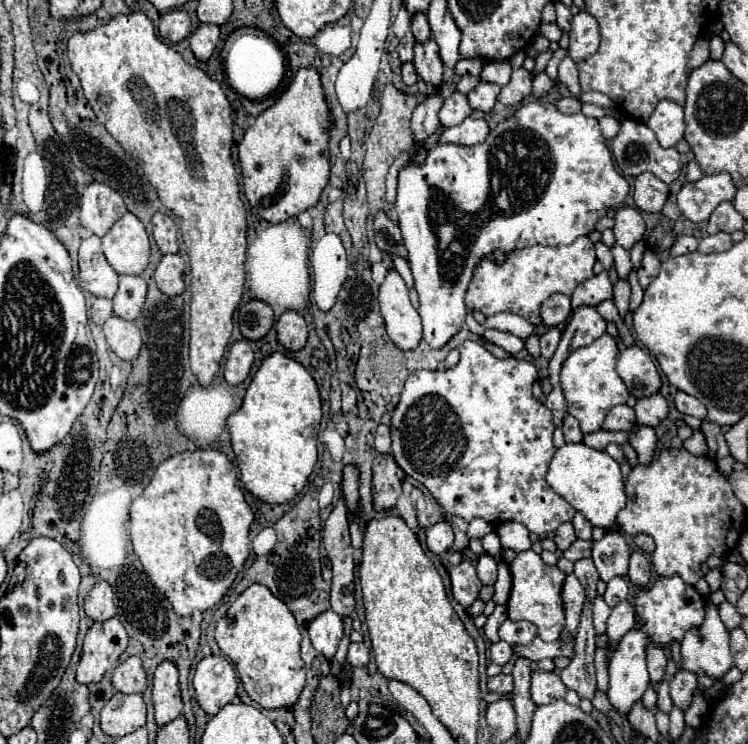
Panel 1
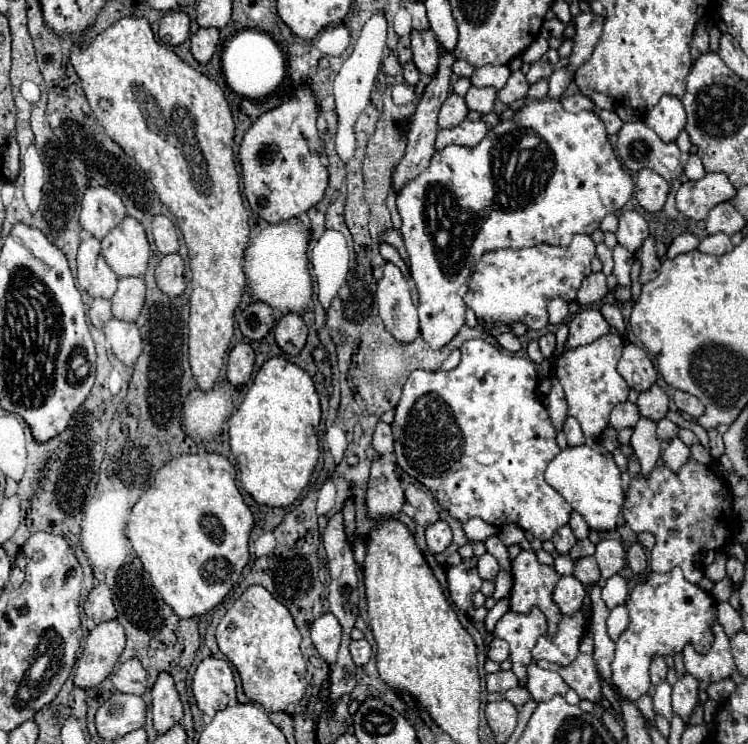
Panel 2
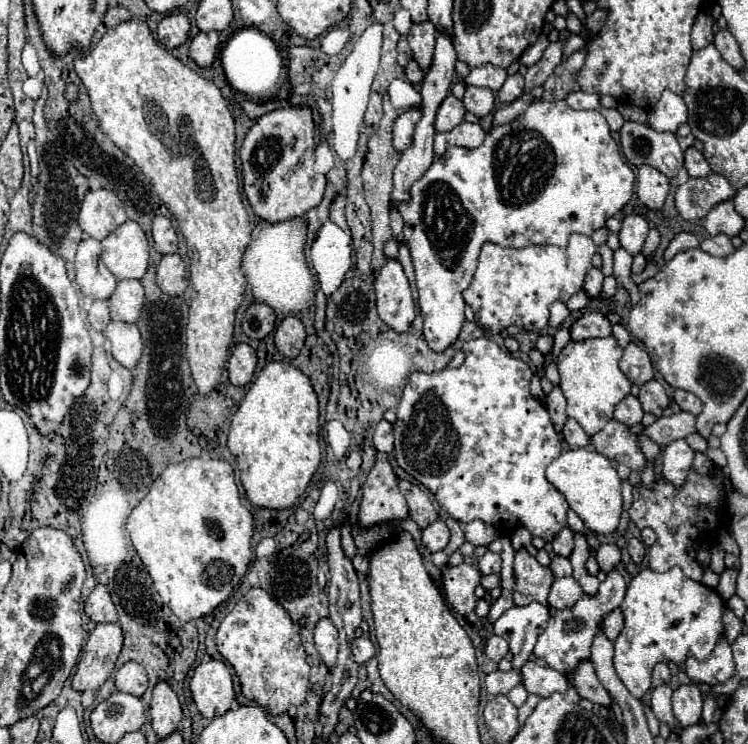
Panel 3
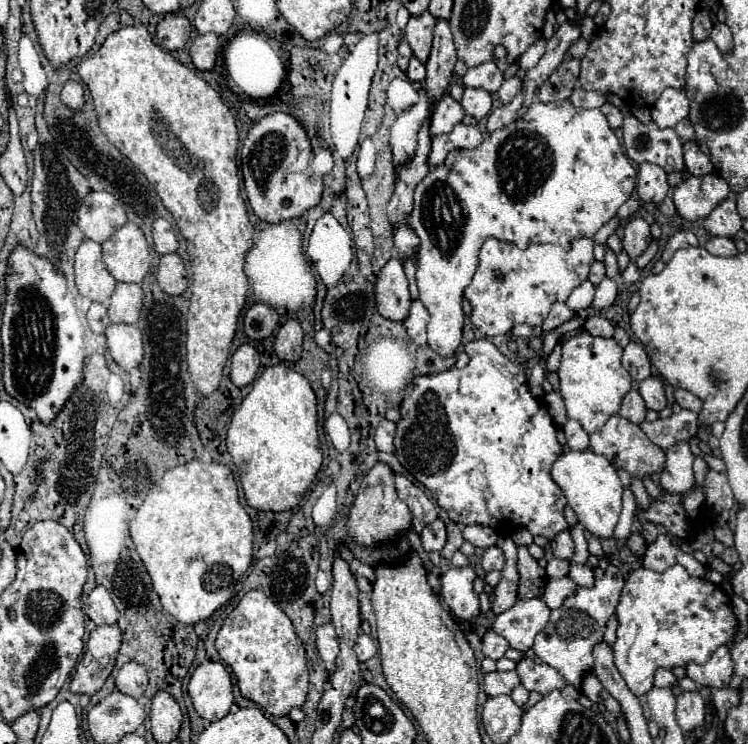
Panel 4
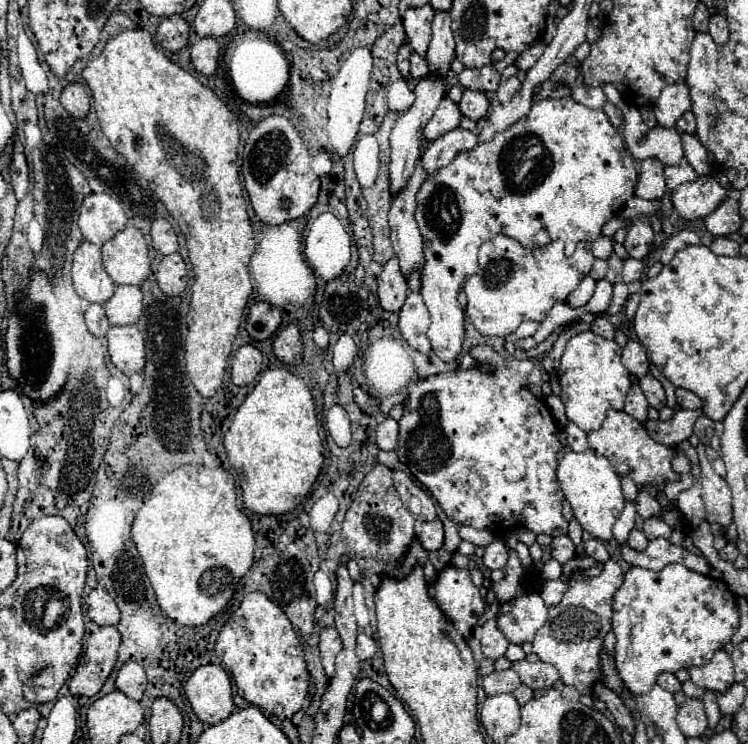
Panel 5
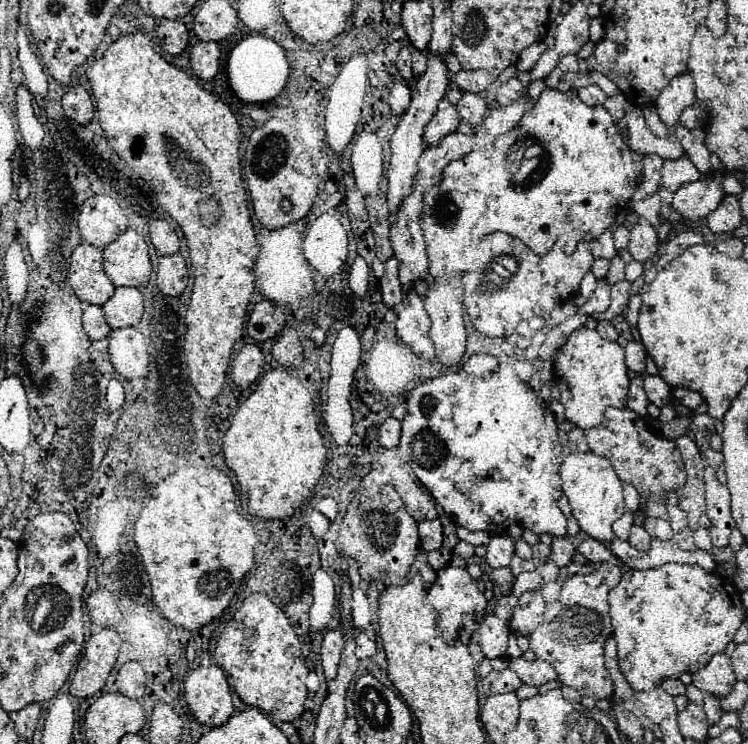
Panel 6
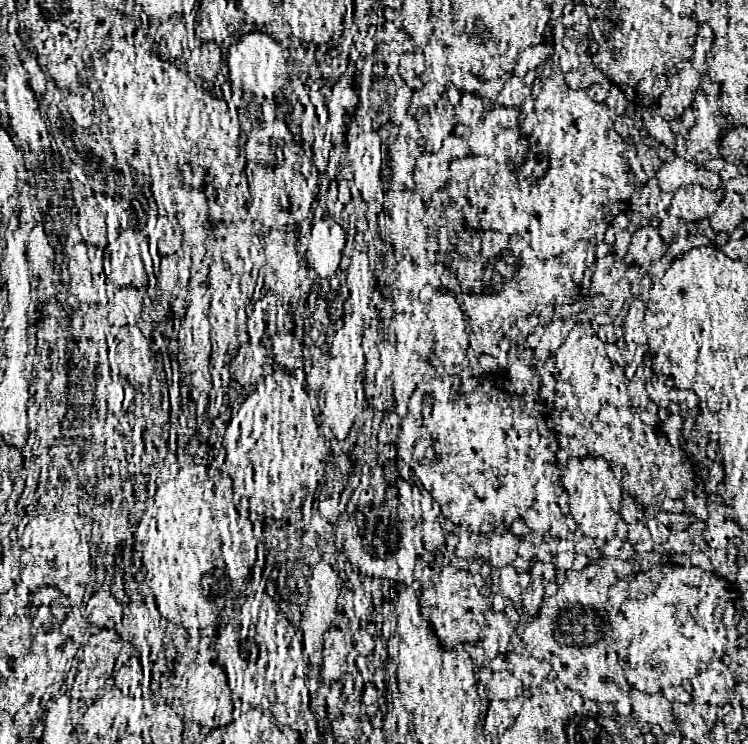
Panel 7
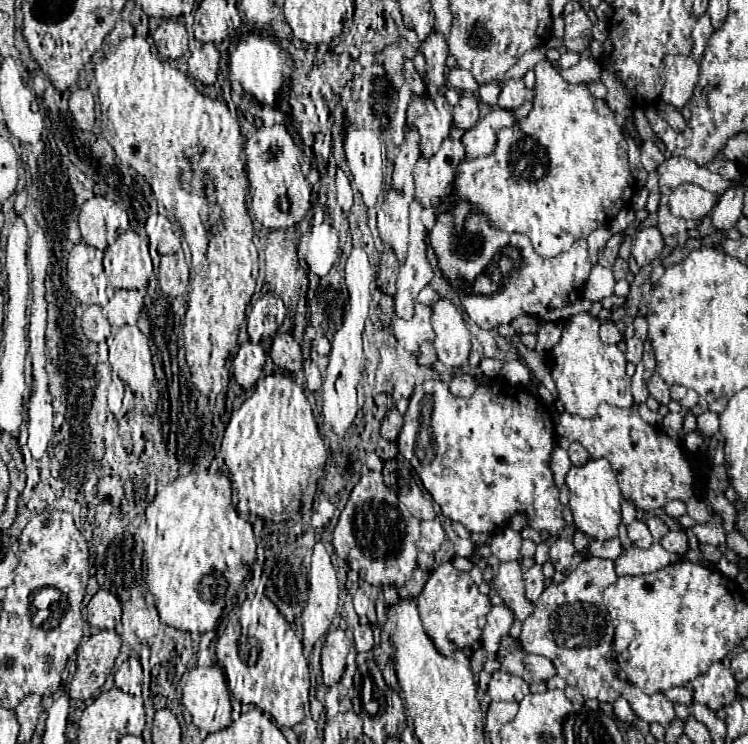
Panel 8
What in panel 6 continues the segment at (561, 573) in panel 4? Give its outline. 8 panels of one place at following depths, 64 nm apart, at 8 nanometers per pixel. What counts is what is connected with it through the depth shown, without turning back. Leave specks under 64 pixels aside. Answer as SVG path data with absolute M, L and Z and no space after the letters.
M544 560L540 566L538 566L538 572L540 576L550 582L550 580L558 580L558 566L552 562L552 560Z

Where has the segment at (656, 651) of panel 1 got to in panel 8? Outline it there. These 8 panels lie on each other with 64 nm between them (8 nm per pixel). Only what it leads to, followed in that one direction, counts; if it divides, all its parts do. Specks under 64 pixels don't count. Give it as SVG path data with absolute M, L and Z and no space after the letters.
M678 686L678 688L670 688L664 692L668 700L676 702L676 704L684 704L684 706L692 706L692 690L688 686Z

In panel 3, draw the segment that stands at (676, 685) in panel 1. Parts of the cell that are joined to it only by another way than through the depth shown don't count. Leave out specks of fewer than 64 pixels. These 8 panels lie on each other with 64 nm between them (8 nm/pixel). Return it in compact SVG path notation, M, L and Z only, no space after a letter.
M696 684L680 686L672 696L672 706L676 720L682 728L698 724L702 718L702 696Z

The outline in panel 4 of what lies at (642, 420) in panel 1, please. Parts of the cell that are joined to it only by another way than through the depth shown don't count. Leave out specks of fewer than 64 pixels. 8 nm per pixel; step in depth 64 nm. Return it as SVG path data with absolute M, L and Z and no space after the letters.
M650 376L650 378L642 380L638 390L640 390L640 394L642 394L642 398L644 398L644 402L646 402L646 408L648 408L648 410L656 410L656 412L660 412L660 410L664 410L664 408L666 408L664 386L662 386L662 382L660 382L658 378Z

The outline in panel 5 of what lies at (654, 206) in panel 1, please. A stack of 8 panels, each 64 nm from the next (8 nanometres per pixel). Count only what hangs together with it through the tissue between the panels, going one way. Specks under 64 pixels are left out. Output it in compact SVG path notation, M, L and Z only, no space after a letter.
M648 158L640 162L640 178L636 186L636 196L644 200L658 200L666 192L664 182L664 166L656 158Z

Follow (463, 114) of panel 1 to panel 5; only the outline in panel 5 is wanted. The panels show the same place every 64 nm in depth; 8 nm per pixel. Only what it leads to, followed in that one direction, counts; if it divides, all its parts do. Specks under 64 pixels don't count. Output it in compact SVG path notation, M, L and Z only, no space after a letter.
M444 96L442 102L440 102L440 106L436 108L434 116L430 118L430 122L424 128L426 140L436 140L444 132L456 128L460 124L460 120L462 120L462 112L460 112L458 104L452 102L448 96Z

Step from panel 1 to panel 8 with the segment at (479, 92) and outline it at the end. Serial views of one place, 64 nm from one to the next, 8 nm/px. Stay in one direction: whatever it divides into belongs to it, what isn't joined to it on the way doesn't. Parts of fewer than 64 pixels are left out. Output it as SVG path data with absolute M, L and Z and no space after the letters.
M464 94L452 112L454 126L460 130L470 130L478 122L478 100L472 94Z

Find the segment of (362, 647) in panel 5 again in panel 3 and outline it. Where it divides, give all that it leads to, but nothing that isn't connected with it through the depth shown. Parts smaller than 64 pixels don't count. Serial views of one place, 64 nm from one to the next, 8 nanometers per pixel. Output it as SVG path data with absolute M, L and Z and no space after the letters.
M360 636L352 644L352 654L354 654L354 660L358 664L364 664L364 662L368 662L374 656L374 644L370 642L370 638Z

